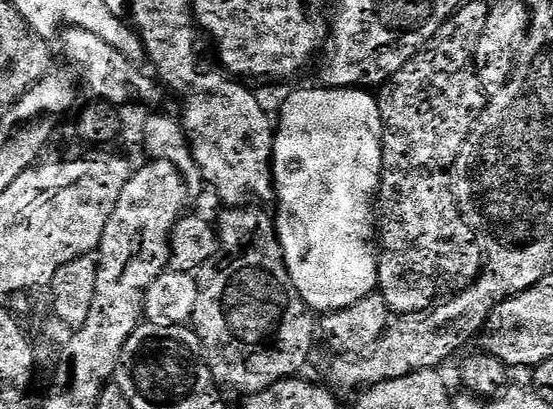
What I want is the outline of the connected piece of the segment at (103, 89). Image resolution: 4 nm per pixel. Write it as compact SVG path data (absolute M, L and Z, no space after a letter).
M66 27L59 35L61 41L61 51L65 54L64 62L72 65L79 72L80 78L94 91L98 100L111 103L114 107L124 108L124 103L133 103L137 95L146 103L149 109L157 109L161 103L161 91L163 87L156 78L148 79L142 68L127 61L122 53L107 45L106 41L92 33L87 33L84 29Z

